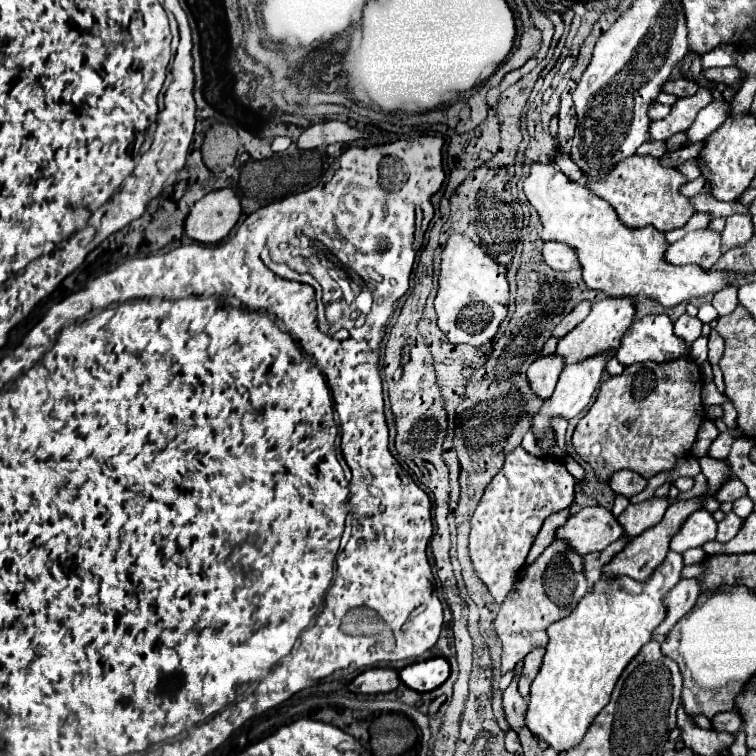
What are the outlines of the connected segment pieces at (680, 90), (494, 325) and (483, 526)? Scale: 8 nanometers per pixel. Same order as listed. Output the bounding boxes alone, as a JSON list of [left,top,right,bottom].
[[664,78,698,98],[434,236,510,346],[470,446,576,604]]

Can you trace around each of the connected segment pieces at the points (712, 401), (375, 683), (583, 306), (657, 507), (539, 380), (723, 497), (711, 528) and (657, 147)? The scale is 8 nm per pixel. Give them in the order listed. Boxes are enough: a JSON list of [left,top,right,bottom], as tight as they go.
[[702,381,727,406],[350,668,400,694],[554,300,592,338],[620,496,668,538],[528,354,564,398],[716,478,748,502],[670,510,716,552],[636,140,666,158]]

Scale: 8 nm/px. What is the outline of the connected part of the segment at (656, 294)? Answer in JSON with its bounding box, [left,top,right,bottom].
[524,164,742,308]

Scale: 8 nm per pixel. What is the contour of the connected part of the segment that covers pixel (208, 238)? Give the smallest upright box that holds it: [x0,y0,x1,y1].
[186,188,242,244]

